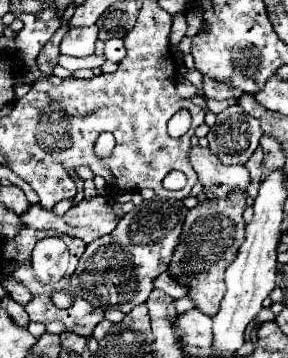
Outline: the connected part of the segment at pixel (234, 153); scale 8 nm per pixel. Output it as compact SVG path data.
M234 105L216 115L216 123L208 133L208 143L210 151L224 165L244 165L258 147L260 137L262 131L258 119Z

